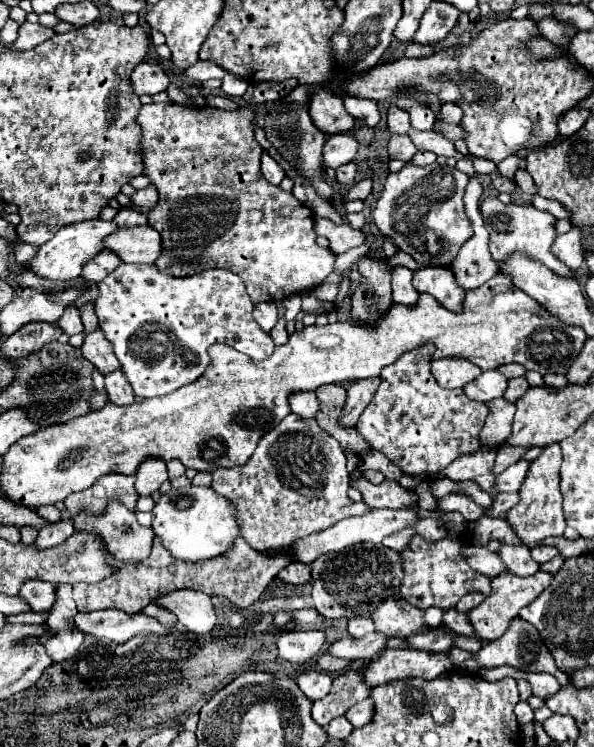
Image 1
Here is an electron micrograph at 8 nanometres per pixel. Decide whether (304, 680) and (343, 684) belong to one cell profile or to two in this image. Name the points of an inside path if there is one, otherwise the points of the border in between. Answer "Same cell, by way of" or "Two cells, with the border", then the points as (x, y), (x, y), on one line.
Two cells, with the border (312, 701), (320, 700), (321, 698), (324, 698), (327, 694), (329, 694), (334, 680)

